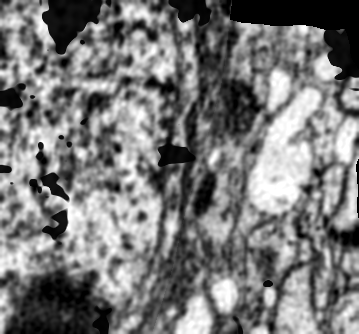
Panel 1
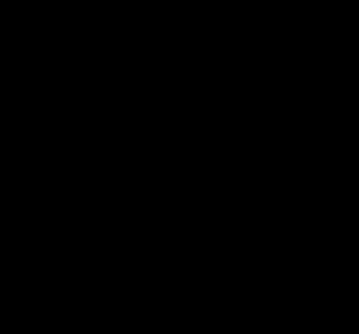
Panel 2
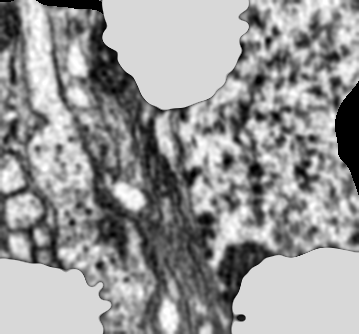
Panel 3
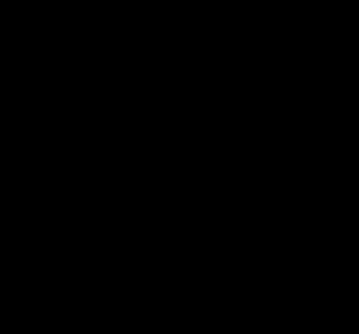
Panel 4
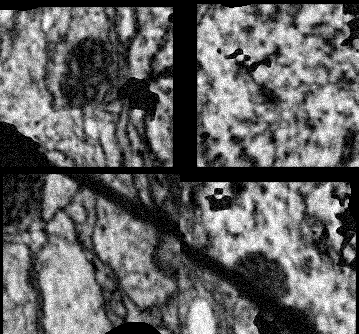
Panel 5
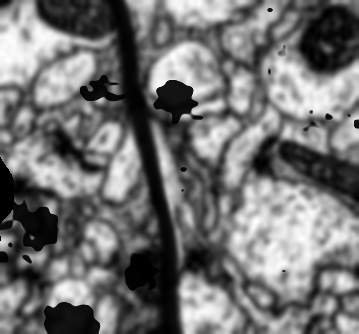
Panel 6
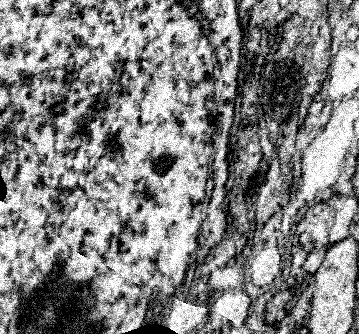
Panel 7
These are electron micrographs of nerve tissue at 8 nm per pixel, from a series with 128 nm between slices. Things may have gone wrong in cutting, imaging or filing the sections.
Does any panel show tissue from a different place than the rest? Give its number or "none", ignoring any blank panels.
6

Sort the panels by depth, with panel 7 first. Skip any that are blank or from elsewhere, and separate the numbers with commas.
7, 1, 5, 3

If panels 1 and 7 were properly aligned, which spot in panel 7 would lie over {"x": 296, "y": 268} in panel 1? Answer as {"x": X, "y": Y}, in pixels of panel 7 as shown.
{"x": 338, "y": 242}

